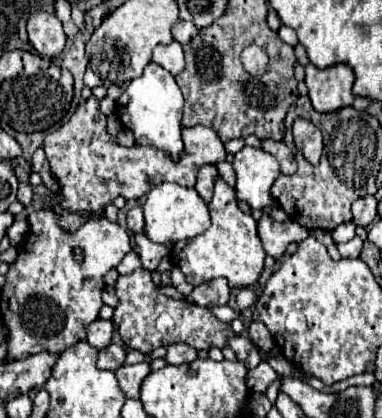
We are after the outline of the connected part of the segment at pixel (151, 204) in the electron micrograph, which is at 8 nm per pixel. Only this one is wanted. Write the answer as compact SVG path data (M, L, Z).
M162 183L154 187L146 195L142 209L144 209L144 219L146 219L146 227L144 227L146 237L166 247L172 247L176 241L194 239L196 235L204 233L210 227L208 205L204 203L204 199L198 195L196 189L182 187L178 183Z

